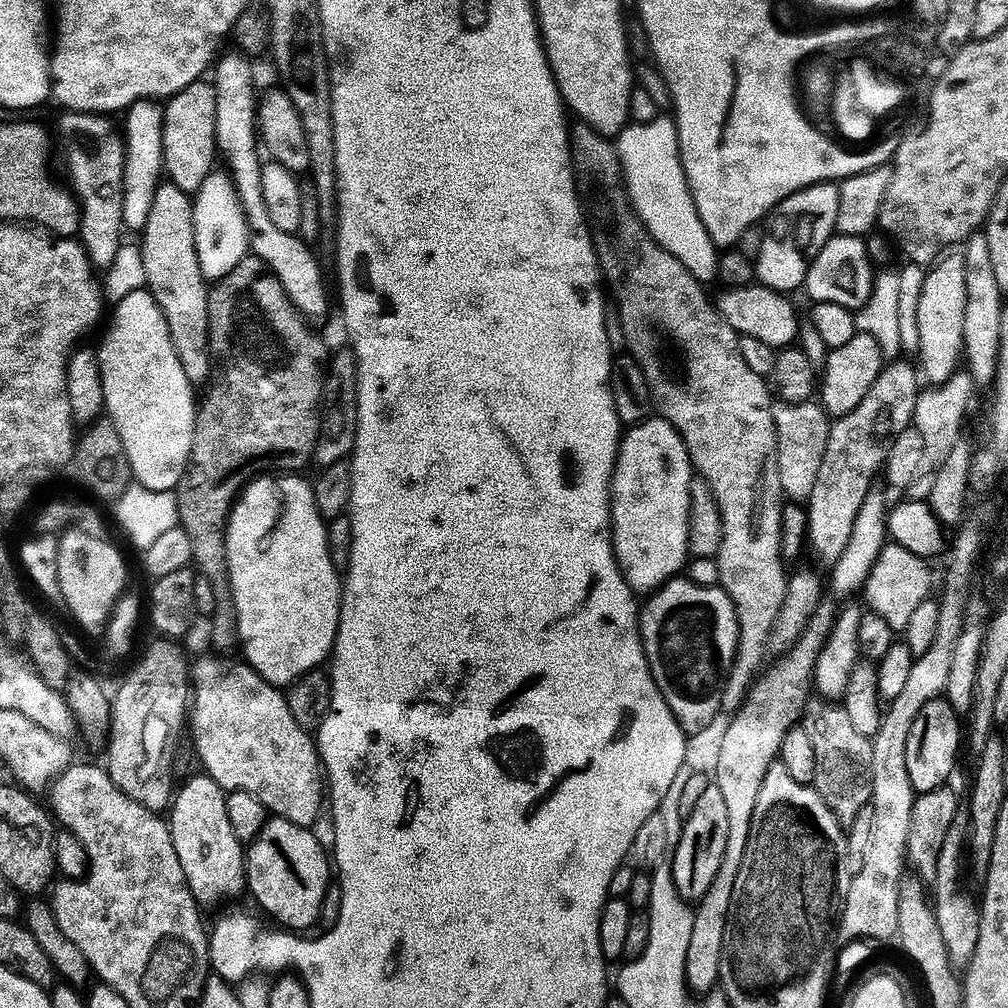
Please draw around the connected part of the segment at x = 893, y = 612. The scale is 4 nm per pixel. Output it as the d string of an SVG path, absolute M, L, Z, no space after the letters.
M889 542L884 545L868 583L862 589L862 596L868 599L867 607L877 612L886 622L890 622L897 634L907 630L910 618L917 612L918 606L922 606L922 602L926 602L933 595L932 572L928 566L930 564L927 559L911 553L900 544Z

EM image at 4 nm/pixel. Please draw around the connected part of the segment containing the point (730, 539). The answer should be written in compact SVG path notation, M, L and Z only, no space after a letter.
M658 246L654 248L654 256L652 256L650 268L648 268L648 310L614 310L614 312L618 317L618 321L620 321L620 332L624 335L624 344L628 347L625 348L627 355L632 357L637 366L641 368L642 374L645 375L645 380L649 384L649 392L652 395L652 402L659 419L668 420L670 426L674 426L674 430L678 430L678 434L682 438L682 442L692 459L693 469L698 473L699 479L701 476L708 483L708 488L712 491L712 496L716 499L717 506L720 507L720 524L724 527L724 537L720 540L720 556L718 555L720 567L719 587L724 588L726 594L730 594L730 598L736 607L738 626L740 627L738 654L734 658L734 666L730 670L727 682L724 684L722 709L725 713L735 714L740 711L749 697L749 693L757 681L758 675L761 673L760 666L763 664L764 658L770 654L772 631L778 622L778 616L782 614L782 602L786 602L786 590L788 589L790 576L786 571L783 556L780 553L782 550L782 522L786 497L784 495L784 487L782 486L782 478L778 474L778 438L776 437L776 423L772 417L774 396L770 391L769 381L767 379L764 381L748 365L748 360L744 357L747 356L745 349L740 346L741 337L737 336L736 331L720 316L720 309L714 303L713 297L711 300L704 292L707 292L705 285L696 280L694 274L690 274L690 270L686 270L686 266L682 266L682 262L678 262L678 258L674 258L665 248Z

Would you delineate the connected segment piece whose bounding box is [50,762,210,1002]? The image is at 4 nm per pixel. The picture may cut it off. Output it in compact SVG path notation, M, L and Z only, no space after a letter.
M73 763L72 767L67 768L51 785L51 796L52 804L50 803L50 808L54 813L55 819L57 821L62 820L64 822L63 827L73 832L82 842L82 846L86 846L88 851L88 874L82 880L61 879L59 881L60 885L57 883L51 889L51 892L53 892L52 900L50 899L50 907L54 918L58 922L58 930L66 938L70 938L70 942L74 942L74 946L78 946L78 950L82 950L82 954L86 954L86 962L89 969L95 975L97 972L100 975L99 979L103 983L108 984L118 994L122 994L122 998L126 998L126 1002L130 1002L130 986L144 986L146 974L150 972L150 964L156 964L158 950L162 948L162 944L174 944L178 940L186 940L188 944L196 946L192 950L196 952L196 956L200 956L198 960L202 964L210 964L210 936L206 928L204 932L204 920L200 917L201 905L198 903L196 896L188 889L188 879L182 870L182 862L178 862L178 850L174 850L174 838L172 837L171 827L165 821L163 824L160 821L163 819L157 813L146 810L144 806L134 802L126 794L122 794L122 790L118 790L118 786L114 786L114 782L109 778L107 771L103 767L95 768L92 764Z

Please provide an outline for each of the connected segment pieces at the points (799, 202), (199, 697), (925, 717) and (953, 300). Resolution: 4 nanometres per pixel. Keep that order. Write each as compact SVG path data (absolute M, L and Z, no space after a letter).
M835 183L812 184L808 188L803 188L800 192L795 192L790 198L786 198L767 217L762 250L754 261L756 280L763 287L785 294L792 294L795 288L797 290L803 289L812 260L818 258L822 246L826 246L826 242L830 242L830 238L837 235L836 223L838 222L839 197L840 190Z
M216 654L211 655L212 656L202 657L197 664L195 661L190 668L190 684L194 689L190 696L190 732L192 728L192 736L196 739L196 752L200 755L201 766L204 767L201 769L203 769L211 780L218 782L218 786L222 786L225 792L254 794L254 798L258 798L258 802L262 802L262 806L266 806L273 817L294 822L294 826L315 829L317 827L316 819L320 816L320 807L322 807L323 804L325 807L326 804L326 776L322 771L322 761L317 741L313 739L308 730L303 729L302 726L294 720L286 695L277 685L266 682L254 669L249 668L247 663L240 662L237 668L231 668L231 666L224 661L227 659L221 658Z
M947 699L931 700L922 706L922 714L914 718L910 738L906 738L906 770L910 770L910 786L918 794L938 790L949 783L956 772L956 759L962 752L961 713L955 712Z
M952 250L947 253L943 258L936 261L934 267L931 269L932 272L924 280L924 285L920 288L920 301L916 304L916 332L920 335L920 368L923 372L923 375L931 378L931 383L945 384L948 381L953 373L955 373L959 366L961 365L963 356L964 356L964 327L966 326L966 262L964 261L963 251Z

